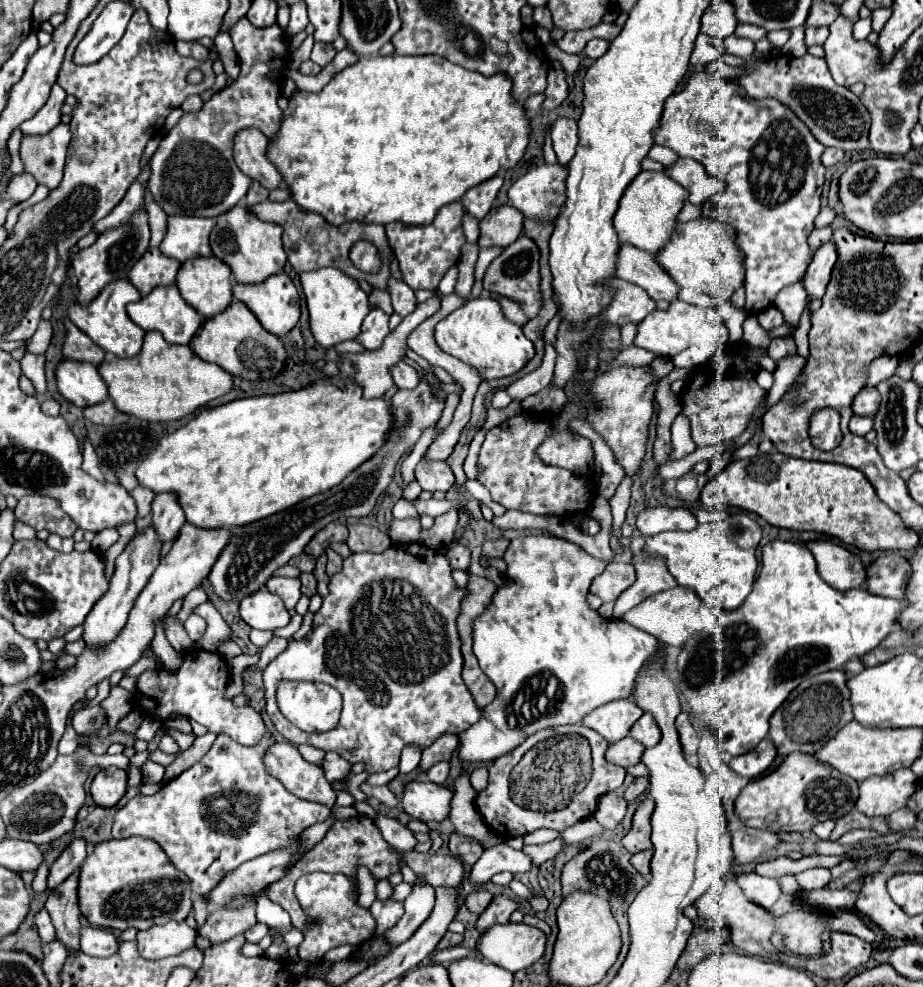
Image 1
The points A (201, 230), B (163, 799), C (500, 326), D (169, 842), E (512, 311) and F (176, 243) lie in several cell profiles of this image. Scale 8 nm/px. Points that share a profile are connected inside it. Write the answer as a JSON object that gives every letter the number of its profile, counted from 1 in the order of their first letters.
{"A":1,"B":2,"C":3,"D":2,"E":4,"F":1}

